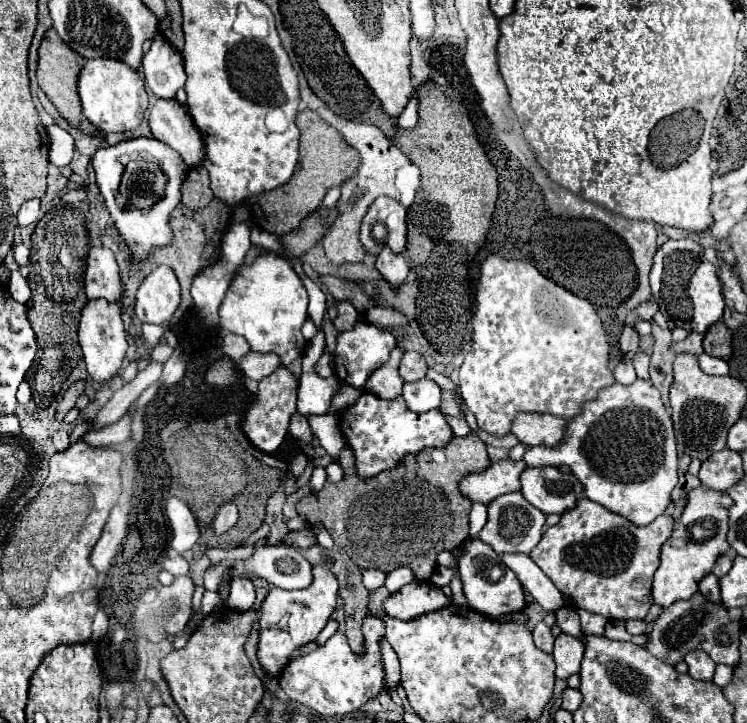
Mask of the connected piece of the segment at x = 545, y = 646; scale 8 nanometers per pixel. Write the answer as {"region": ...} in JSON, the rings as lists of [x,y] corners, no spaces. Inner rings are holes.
{"region":[[[541,621],[541,623],[537,623],[535,625],[535,629],[533,629],[533,641],[535,641],[535,645],[541,649],[541,651],[545,651],[545,653],[551,653],[553,651],[553,635],[551,635],[551,629]]]}

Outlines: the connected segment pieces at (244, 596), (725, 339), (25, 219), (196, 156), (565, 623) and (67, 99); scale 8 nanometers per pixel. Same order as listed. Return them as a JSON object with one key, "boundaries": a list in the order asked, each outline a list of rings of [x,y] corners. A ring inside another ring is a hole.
{"boundaries":[[[[239,577],[231,581],[231,593],[229,593],[229,601],[227,607],[235,609],[235,611],[249,611],[255,603],[255,585],[249,577]]],[[[723,321],[711,325],[709,331],[705,333],[703,349],[707,355],[727,361],[731,357],[731,329]]],[[[31,199],[31,201],[23,203],[23,207],[17,213],[19,227],[33,225],[33,223],[37,223],[37,219],[39,219],[39,199]]],[[[157,99],[149,113],[149,129],[155,139],[175,149],[189,167],[203,163],[203,139],[183,103],[175,99]]],[[[561,607],[559,611],[555,611],[557,615],[557,625],[561,627],[563,633],[571,635],[571,637],[577,637],[579,641],[585,641],[583,639],[583,631],[579,627],[579,615],[575,609],[569,609],[569,607]]],[[[49,29],[41,47],[39,47],[39,67],[37,67],[37,77],[39,77],[39,87],[45,91],[45,95],[51,99],[51,103],[57,107],[59,115],[75,129],[79,129],[81,133],[87,135],[97,135],[97,129],[87,121],[87,117],[83,115],[81,107],[79,107],[79,91],[75,87],[77,79],[79,79],[79,71],[83,69],[85,59],[71,51],[61,39],[59,35],[55,35],[55,29]]]]}

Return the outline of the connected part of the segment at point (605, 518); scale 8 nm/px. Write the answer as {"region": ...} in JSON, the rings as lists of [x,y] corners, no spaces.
{"region":[[[583,497],[577,507],[561,515],[561,521],[549,527],[537,547],[529,553],[531,559],[543,569],[543,573],[555,583],[555,587],[567,595],[575,609],[585,609],[591,613],[599,613],[609,621],[629,621],[629,619],[645,619],[651,607],[651,583],[653,573],[659,567],[661,545],[671,537],[675,519],[669,515],[661,515],[655,523],[647,527],[635,527],[625,517],[607,511],[603,505]]]}

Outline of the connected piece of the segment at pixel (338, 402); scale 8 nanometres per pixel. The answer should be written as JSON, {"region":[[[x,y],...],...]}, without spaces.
{"region":[[[341,383],[339,392],[334,396],[329,412],[339,411],[351,406],[365,392],[345,383]]]}

